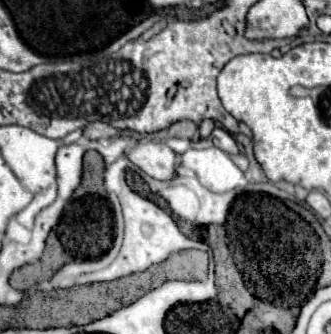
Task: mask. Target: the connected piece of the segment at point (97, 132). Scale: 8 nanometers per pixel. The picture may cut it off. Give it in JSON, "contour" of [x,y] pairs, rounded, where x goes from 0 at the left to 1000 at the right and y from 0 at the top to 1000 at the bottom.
{"contour":[[[293,362],[293,368],[263,374],[257,392],[251,392],[251,404],[269,410],[269,416],[305,416],[305,410],[353,410],[353,404],[366,404],[366,392],[341,386],[335,374],[323,374],[311,362]]]}

